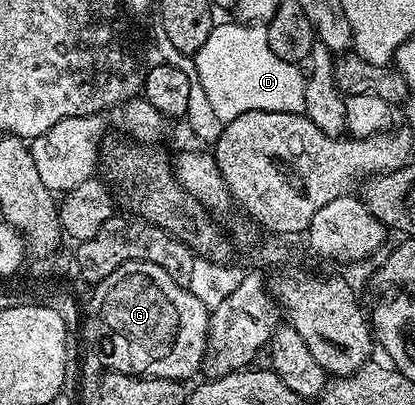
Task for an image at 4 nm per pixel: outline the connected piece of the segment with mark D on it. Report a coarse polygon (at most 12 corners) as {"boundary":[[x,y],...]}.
{"boundary":[[214,24],[193,60],[224,123],[304,112],[264,24]]}

